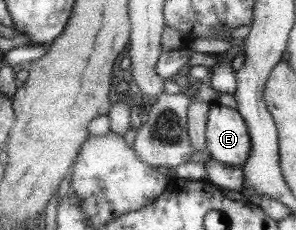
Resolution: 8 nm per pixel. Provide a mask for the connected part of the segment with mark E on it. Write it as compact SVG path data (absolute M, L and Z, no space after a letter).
M219 103L210 106L206 123L206 148L213 160L243 169L252 147L249 128L236 109Z

